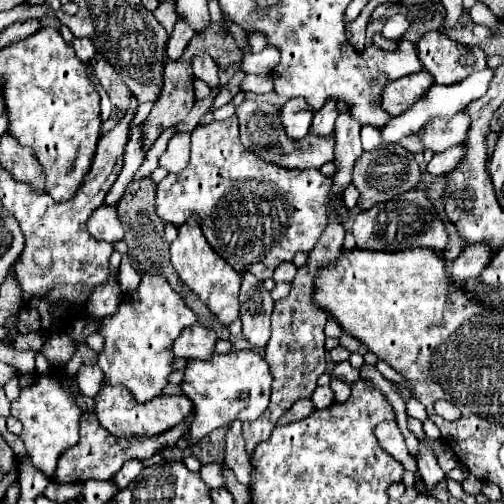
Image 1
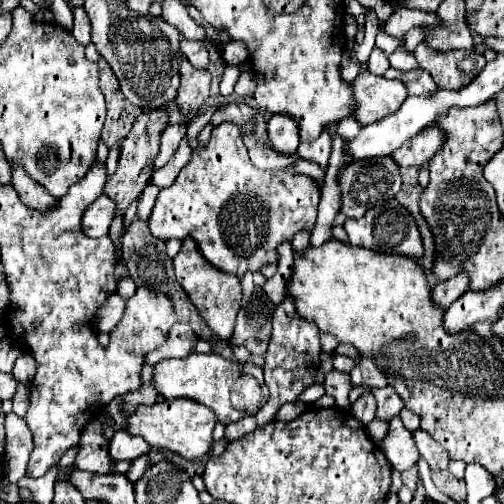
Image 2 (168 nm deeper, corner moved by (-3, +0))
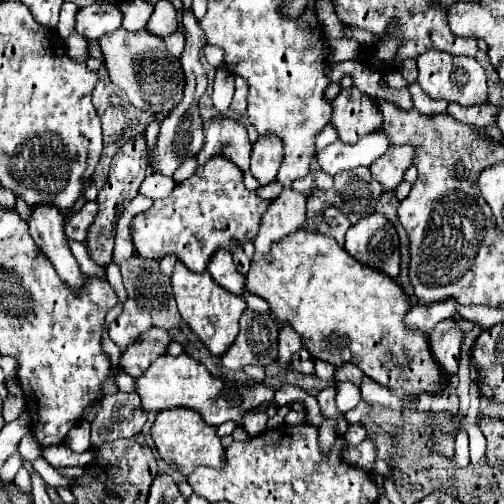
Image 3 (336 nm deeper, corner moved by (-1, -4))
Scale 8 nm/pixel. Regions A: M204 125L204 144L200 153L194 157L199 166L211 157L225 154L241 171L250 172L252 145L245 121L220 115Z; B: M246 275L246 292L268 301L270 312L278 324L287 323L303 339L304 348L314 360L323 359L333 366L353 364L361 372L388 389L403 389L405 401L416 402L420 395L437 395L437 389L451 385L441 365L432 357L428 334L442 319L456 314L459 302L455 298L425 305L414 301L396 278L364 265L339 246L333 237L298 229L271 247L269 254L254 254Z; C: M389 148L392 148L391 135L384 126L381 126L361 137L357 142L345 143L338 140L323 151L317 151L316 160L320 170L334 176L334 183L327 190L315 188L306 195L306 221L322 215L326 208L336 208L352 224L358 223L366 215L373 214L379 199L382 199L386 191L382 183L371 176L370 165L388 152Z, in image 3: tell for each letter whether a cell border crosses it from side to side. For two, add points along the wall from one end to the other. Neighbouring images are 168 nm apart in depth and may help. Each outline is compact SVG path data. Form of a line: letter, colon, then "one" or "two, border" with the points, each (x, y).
A: one
B: two, border (413, 300), (405, 315), (405, 323), (409, 327), (423, 330), (427, 334)
C: two, border (369, 166), (360, 165), (333, 175)

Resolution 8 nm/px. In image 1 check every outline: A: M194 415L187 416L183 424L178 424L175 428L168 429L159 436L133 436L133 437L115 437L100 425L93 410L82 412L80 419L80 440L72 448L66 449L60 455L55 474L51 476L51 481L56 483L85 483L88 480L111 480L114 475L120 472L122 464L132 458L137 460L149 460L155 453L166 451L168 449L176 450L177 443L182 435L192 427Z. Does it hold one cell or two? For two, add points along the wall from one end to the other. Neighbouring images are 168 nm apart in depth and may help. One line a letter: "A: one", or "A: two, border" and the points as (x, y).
A: one

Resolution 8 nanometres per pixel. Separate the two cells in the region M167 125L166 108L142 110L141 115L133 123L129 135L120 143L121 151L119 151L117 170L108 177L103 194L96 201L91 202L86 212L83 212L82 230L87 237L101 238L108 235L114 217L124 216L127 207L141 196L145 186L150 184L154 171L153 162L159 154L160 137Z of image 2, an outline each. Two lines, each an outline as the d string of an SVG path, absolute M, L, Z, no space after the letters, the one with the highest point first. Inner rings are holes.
M166 108L142 110L141 115L133 123L133 127L129 135L120 143L119 162L117 170L113 175L109 176L103 188L103 194L115 202L115 216L125 215L127 207L135 201L145 186L150 184L150 178L153 173L153 162L157 154L159 154L160 137L163 129L168 125L168 114Z
M102 194L91 202L82 216L82 230L87 237L101 238L109 233L115 216L115 202Z

